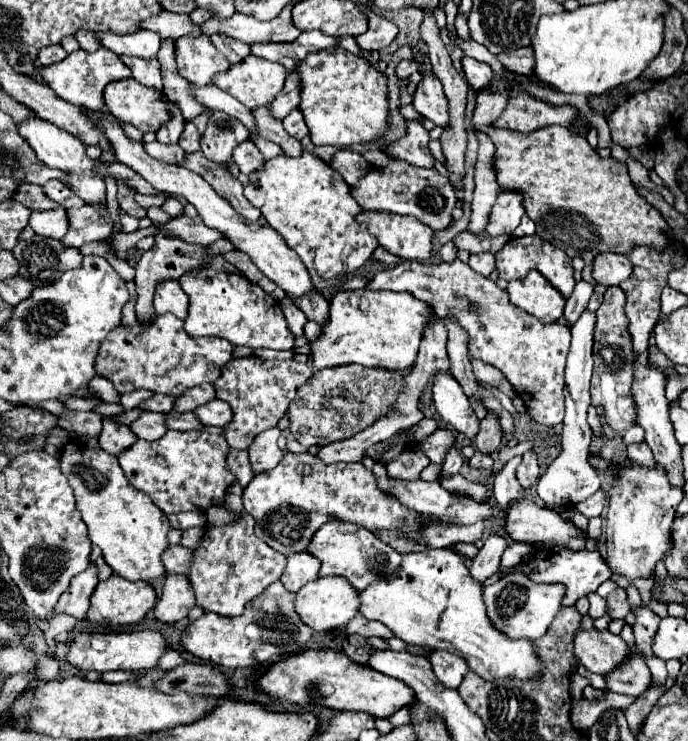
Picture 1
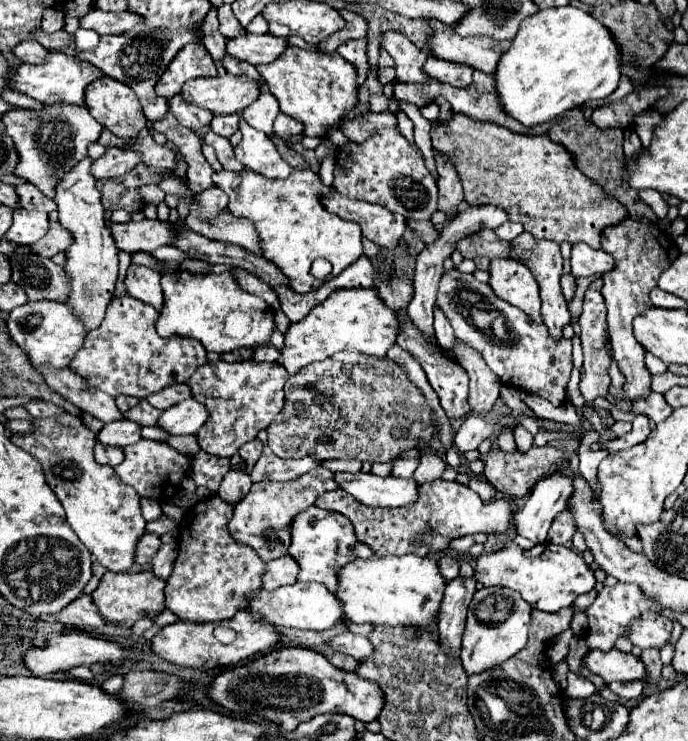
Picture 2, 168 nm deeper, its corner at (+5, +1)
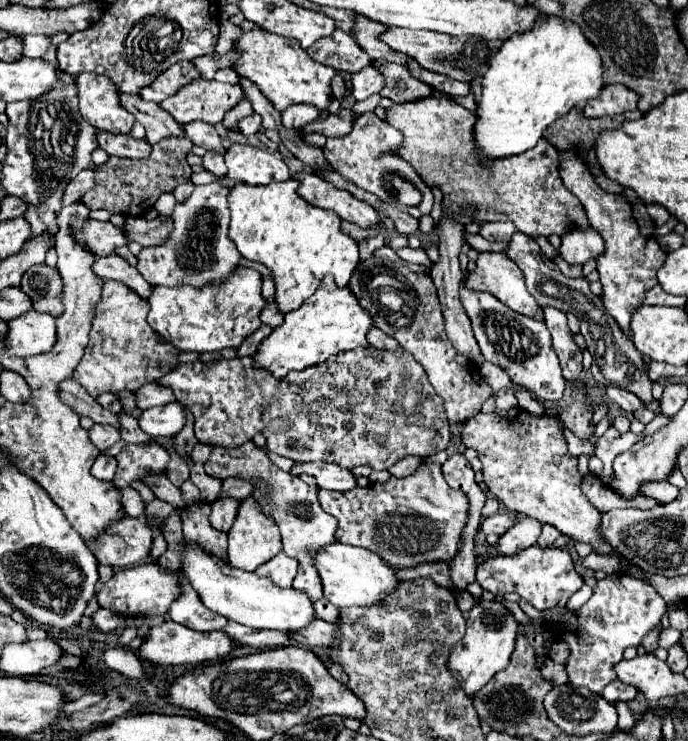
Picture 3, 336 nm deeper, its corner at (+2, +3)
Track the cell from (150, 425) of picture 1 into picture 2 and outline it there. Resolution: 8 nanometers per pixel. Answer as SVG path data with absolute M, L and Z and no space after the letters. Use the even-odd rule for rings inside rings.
M119 419L119 421L107 423L103 427L103 431L99 431L97 439L105 445L127 447L141 439L141 425L135 421L129 421L129 419Z

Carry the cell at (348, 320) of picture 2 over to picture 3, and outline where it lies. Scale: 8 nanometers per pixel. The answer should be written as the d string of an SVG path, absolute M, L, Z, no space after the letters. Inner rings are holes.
M332 279L318 285L316 293L308 297L296 311L284 317L284 323L258 345L254 353L254 367L270 371L276 379L282 379L288 371L306 369L326 361L330 355L340 351L352 351L366 347L366 331L372 327L370 315L358 305L358 299L348 287L336 287Z

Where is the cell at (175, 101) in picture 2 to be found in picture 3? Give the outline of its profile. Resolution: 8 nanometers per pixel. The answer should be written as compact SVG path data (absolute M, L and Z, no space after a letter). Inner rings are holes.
M194 121L194 123L186 125L186 135L192 139L194 145L204 147L206 151L224 153L224 147L222 147L222 139L220 139L220 135L218 135L216 129L214 129L212 125L208 125L208 123Z

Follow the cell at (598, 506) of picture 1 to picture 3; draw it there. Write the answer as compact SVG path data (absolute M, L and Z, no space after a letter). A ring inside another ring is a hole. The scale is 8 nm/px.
M542 525L542 533L538 537L538 545L540 547L550 547L554 543L554 539L558 539L562 533L558 533L552 525Z

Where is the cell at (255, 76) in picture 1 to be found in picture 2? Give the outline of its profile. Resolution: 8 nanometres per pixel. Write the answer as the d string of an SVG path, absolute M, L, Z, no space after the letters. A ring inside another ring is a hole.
M223 75L223 77L199 77L183 85L181 93L187 101L209 109L213 115L241 113L249 107L263 89L261 79L247 75Z

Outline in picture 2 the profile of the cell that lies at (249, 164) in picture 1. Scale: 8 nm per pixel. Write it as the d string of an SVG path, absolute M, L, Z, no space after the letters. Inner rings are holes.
M209 131L209 133L203 137L203 141L215 149L217 159L221 161L221 165L223 165L225 171L241 171L241 169L243 169L243 165L235 159L233 145L231 145L229 139L219 137L219 135L215 135L213 131Z

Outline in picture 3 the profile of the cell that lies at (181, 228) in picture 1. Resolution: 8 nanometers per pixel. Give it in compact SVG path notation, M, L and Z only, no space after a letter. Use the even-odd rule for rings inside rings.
M88 221L86 225L82 225L82 229L78 229L78 233L74 233L74 241L82 241L82 245L86 245L86 249L90 249L94 255L112 255L116 247L128 245L128 239L124 235L124 231L116 225L112 225L110 221L102 223L102 221Z

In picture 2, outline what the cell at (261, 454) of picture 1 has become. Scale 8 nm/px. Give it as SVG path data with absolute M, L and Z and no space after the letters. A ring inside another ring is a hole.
M235 453L230 458L231 469L227 471L227 475L221 481L219 487L219 497L227 503L237 503L249 489L251 489L251 475L247 471L247 465L243 463L243 459L239 453Z

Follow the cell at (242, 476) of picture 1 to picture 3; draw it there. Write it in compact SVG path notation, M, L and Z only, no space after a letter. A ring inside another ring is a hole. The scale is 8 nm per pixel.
M248 441L246 445L238 445L234 449L218 449L212 447L210 457L204 463L204 471L206 475L224 481L226 477L234 477L234 479L250 479L254 481L254 499L260 503L260 509L274 519L274 523L278 525L280 533L282 533L282 551L290 557L296 557L300 561L298 567L298 575L294 579L294 589L304 591L310 601L318 601L324 593L322 593L322 583L318 577L318 571L312 565L312 557L314 551L334 543L334 533L338 529L338 521L328 515L320 503L318 503L318 489L312 485L306 485L300 477L292 477L288 471L278 469L266 455L264 449L258 449L252 441Z

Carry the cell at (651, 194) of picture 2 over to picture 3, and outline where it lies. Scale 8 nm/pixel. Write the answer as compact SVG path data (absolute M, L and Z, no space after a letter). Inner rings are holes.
M646 205L646 209L648 209L648 215L654 219L656 227L662 227L670 217L670 213L666 213L666 209L662 209L662 205Z

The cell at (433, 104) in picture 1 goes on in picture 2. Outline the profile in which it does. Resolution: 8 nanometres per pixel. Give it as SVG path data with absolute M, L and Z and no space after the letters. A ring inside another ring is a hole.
M389 31L383 35L381 45L389 51L389 55L395 59L397 79L403 83L415 83L423 85L429 81L429 77L423 71L423 63L427 61L427 53L417 49L407 35L399 31Z

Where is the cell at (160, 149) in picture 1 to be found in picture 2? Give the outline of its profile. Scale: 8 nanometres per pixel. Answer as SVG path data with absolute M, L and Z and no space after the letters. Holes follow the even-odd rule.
M107 147L105 155L99 157L93 163L91 173L95 175L95 179L109 179L109 177L119 177L127 171L131 171L135 165L139 165L139 153L131 151L127 147Z

